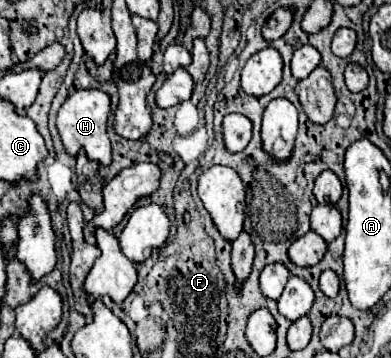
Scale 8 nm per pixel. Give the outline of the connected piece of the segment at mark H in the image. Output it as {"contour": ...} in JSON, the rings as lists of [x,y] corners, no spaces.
{"contour":[[[77,90],[71,94],[57,112],[57,132],[69,156],[77,156],[83,148],[89,160],[99,162],[101,166],[111,164],[111,144],[107,136],[107,116],[111,112],[111,98],[101,90]]]}

